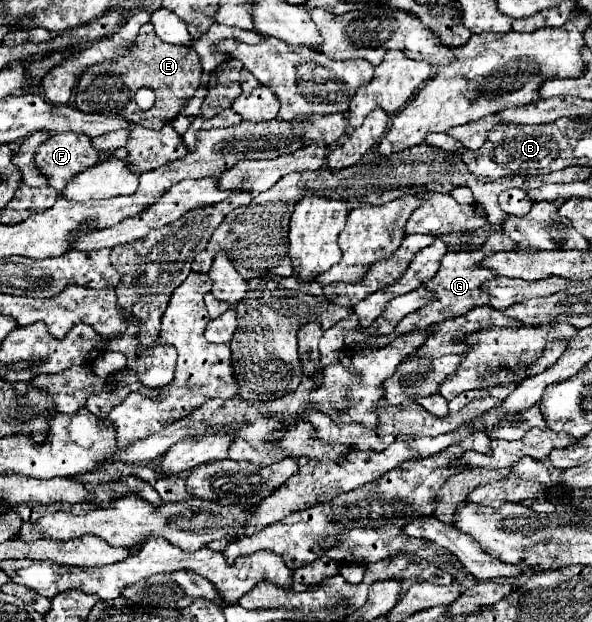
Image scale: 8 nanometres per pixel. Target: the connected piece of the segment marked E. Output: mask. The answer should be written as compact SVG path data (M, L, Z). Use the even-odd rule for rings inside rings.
M151 22L141 26L136 38L136 50L114 62L90 66L80 76L76 92L76 108L82 112L102 112L102 114L120 114L132 120L140 120L134 94L138 88L148 86L156 92L156 104L148 110L148 128L162 128L172 122L182 112L182 106L194 96L200 86L202 66L192 48L172 46L162 42Z

